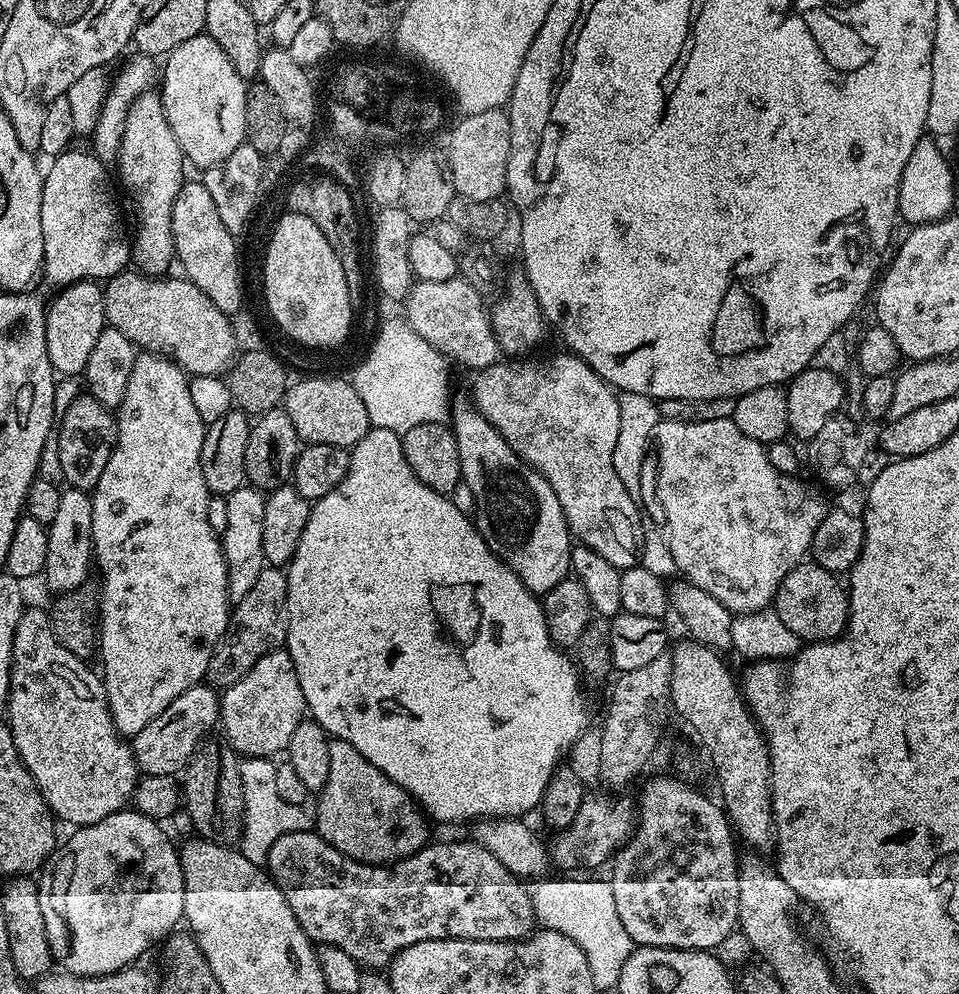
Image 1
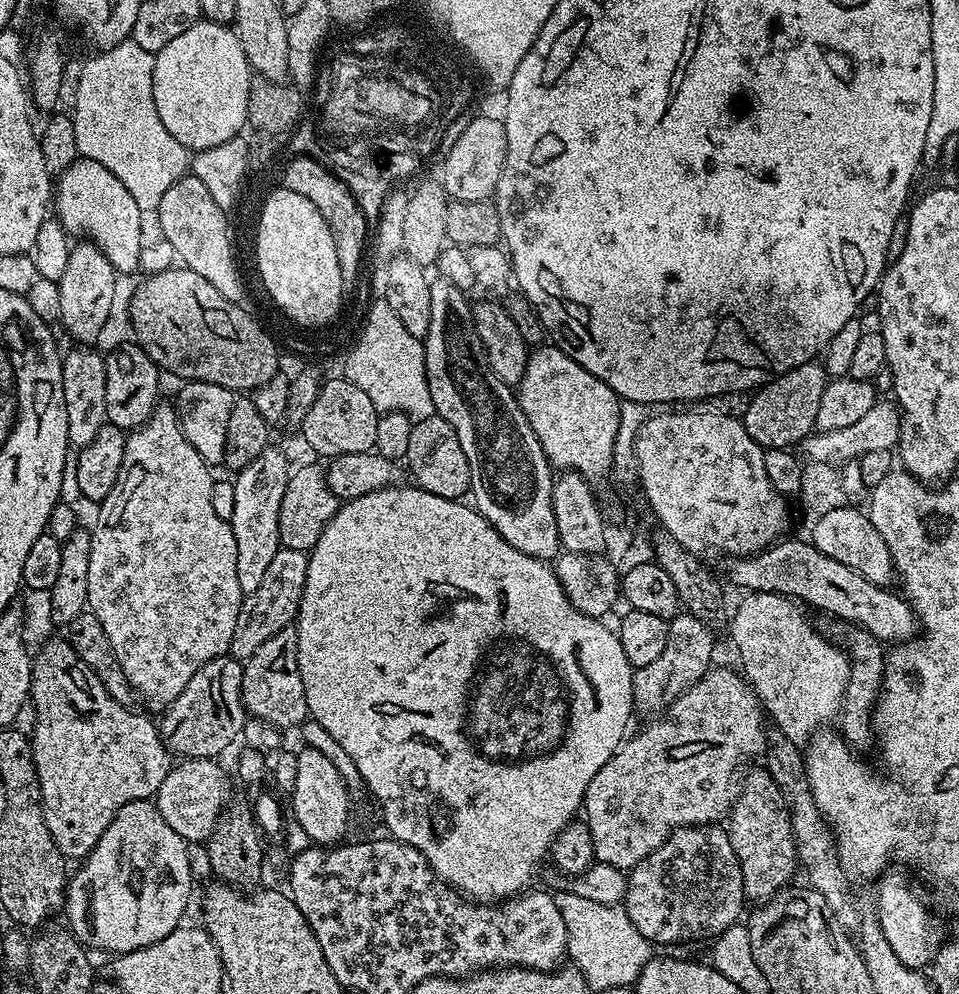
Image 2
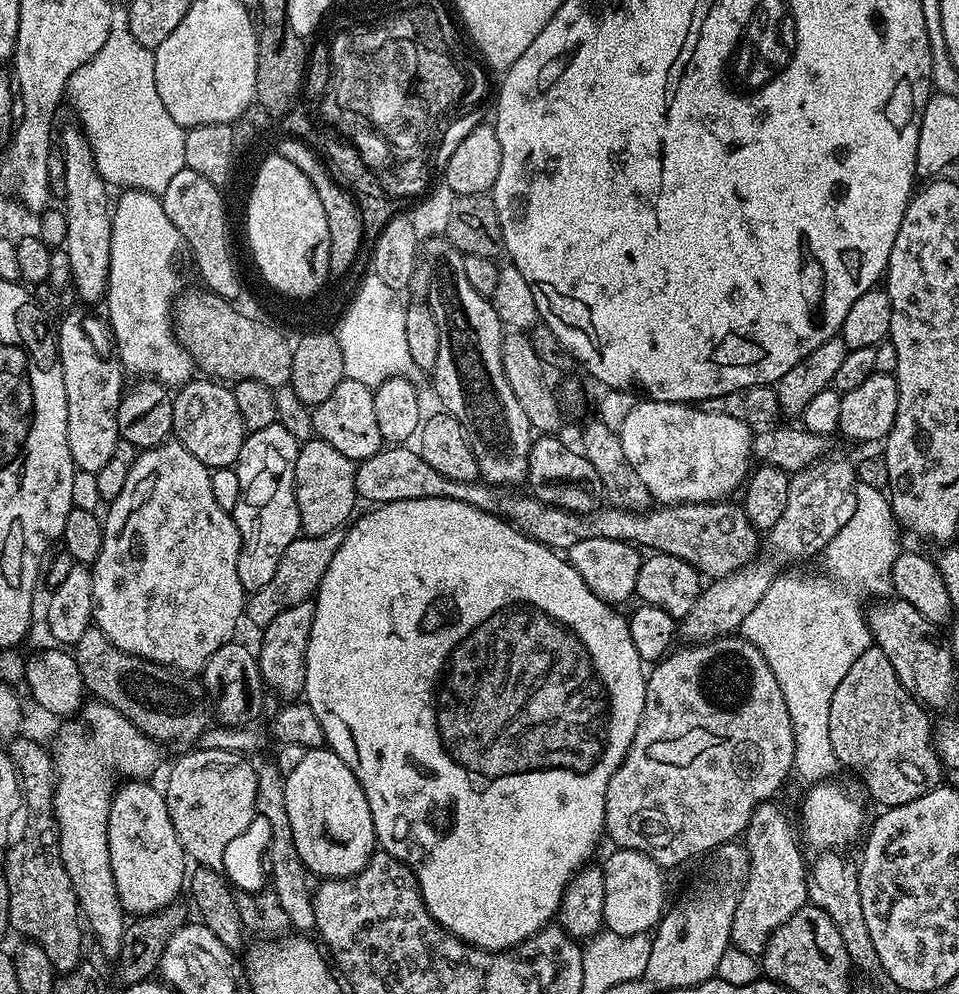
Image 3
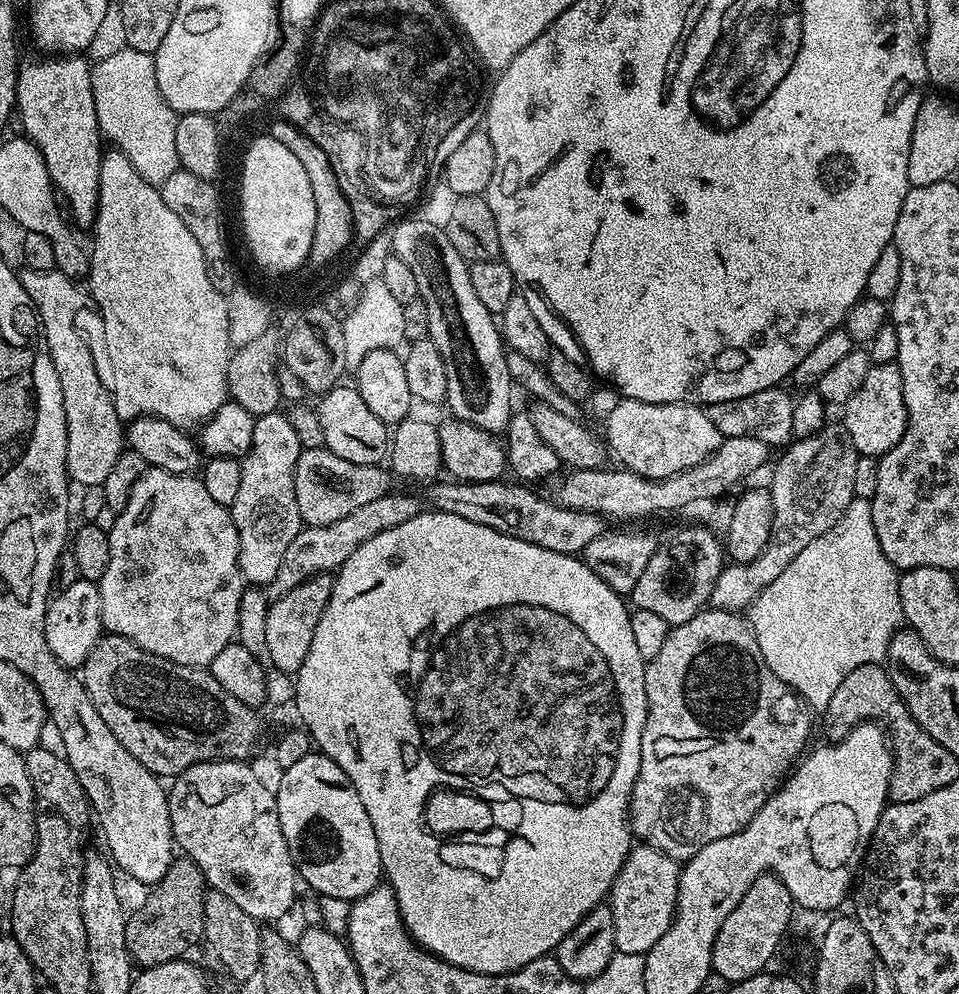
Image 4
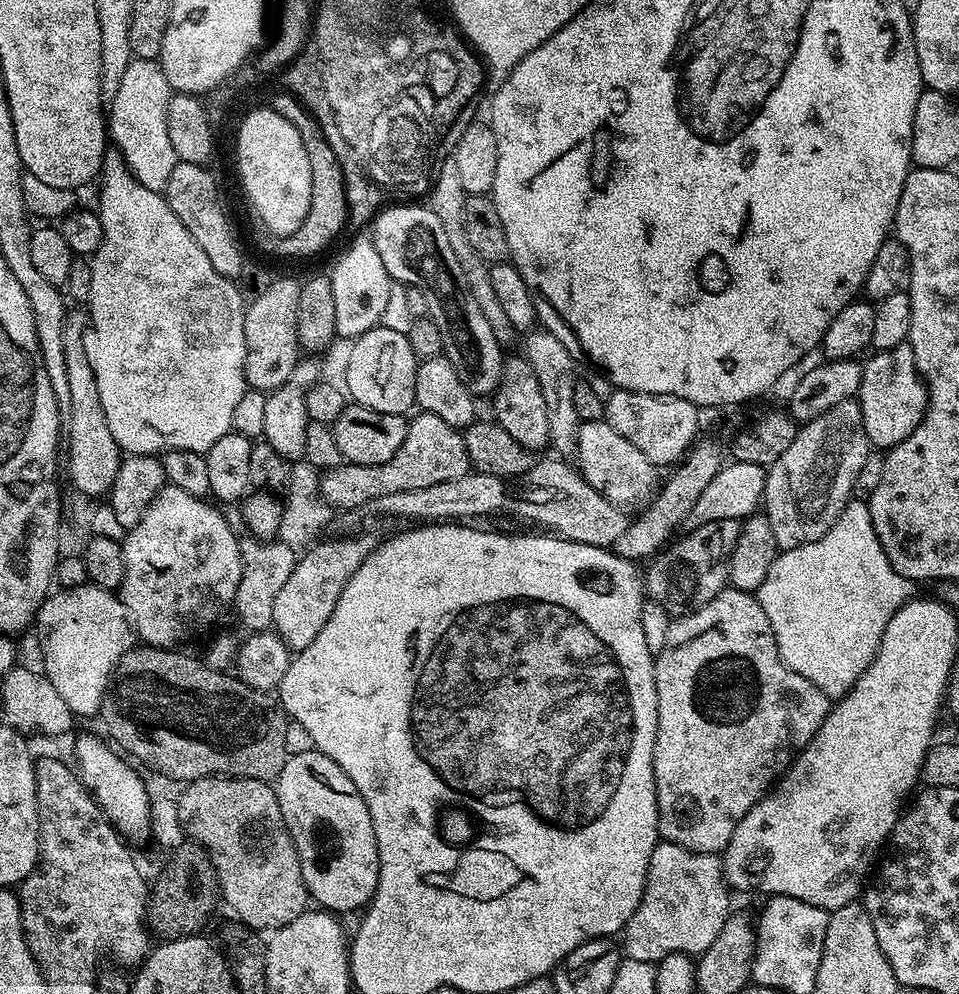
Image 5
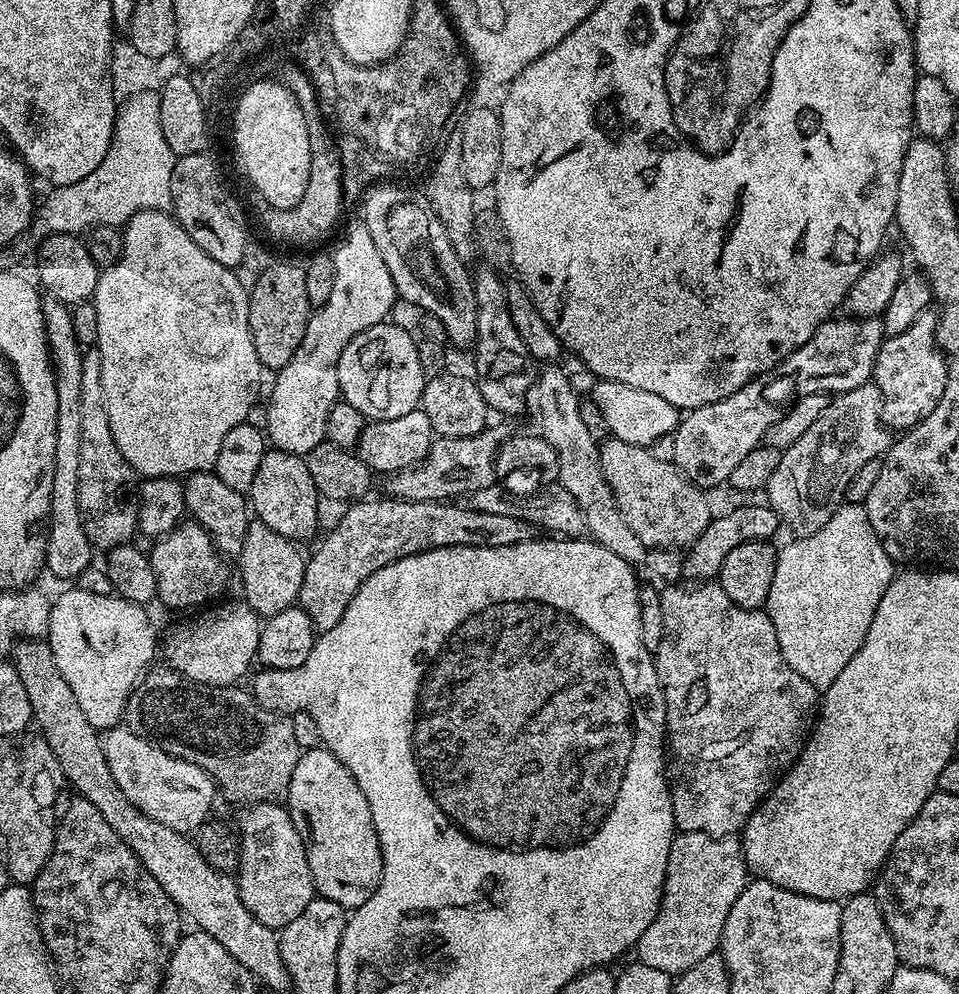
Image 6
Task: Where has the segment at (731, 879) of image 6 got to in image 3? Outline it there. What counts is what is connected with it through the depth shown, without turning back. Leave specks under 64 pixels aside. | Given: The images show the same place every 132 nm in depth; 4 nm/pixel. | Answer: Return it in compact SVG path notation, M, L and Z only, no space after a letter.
M616 848L605 860L602 860L602 867L606 882L604 928L623 936L651 933L666 911L666 903L664 904L665 873L660 865L655 864L649 856L638 850Z

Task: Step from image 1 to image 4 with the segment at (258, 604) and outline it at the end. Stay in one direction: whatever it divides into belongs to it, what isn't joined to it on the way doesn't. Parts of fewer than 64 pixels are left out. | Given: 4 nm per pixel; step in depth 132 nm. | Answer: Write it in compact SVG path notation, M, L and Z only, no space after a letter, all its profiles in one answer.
M385 494L382 498L374 498L374 502L366 502L366 506L358 506L358 510L346 514L346 518L338 518L338 522L330 526L301 527L294 542L286 546L286 554L282 554L282 566L278 566L278 574L274 574L266 586L269 601L282 598L294 590L294 586L306 582L311 576L335 573L346 562L346 558L350 558L350 554L362 546L362 542L374 538L374 534L382 530L400 526L402 522L417 516L421 510L422 504L412 496Z

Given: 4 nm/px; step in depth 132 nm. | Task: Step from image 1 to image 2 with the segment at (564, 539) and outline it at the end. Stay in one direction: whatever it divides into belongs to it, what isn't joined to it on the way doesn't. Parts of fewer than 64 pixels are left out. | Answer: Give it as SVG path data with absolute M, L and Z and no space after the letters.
M440 336L425 337L424 369L426 382L430 386L430 398L435 415L441 416L458 434L458 443L466 454L466 462L470 462L471 499L476 511L482 513L486 522L498 530L498 534L514 550L522 550L522 554L530 554L530 558L551 561L561 551L558 538L558 522L554 522L554 506L552 505L552 482L554 468L534 430L528 425L526 414L517 400L517 393L509 385L503 384L494 374L490 362L484 353L484 343L476 344L476 356L472 352L448 352L448 344L440 344Z

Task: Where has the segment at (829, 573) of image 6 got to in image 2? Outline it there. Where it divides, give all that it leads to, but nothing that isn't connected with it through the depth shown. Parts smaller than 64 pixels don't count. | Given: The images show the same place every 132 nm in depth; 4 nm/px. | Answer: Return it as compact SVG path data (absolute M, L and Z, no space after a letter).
M753 592L745 597L737 606L736 613L733 611L730 616L732 644L740 655L739 667L755 690L774 728L781 731L790 742L799 746L807 745L827 725L824 723L840 711L840 699L844 697L850 674L848 654L839 643L833 642L827 635L824 637L804 617L805 609L789 597L780 596L777 592Z

